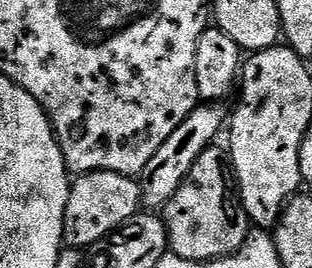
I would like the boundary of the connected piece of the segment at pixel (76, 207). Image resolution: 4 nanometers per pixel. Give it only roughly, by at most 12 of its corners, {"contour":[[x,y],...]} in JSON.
{"contour":[[117,172],[71,181],[64,244],[88,250],[141,211]]}

